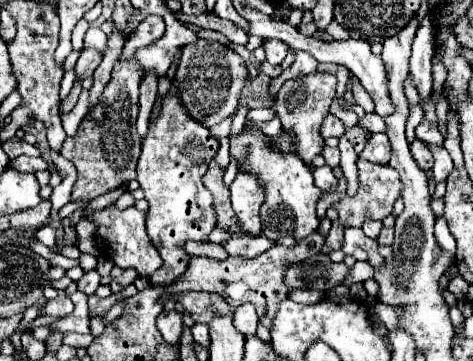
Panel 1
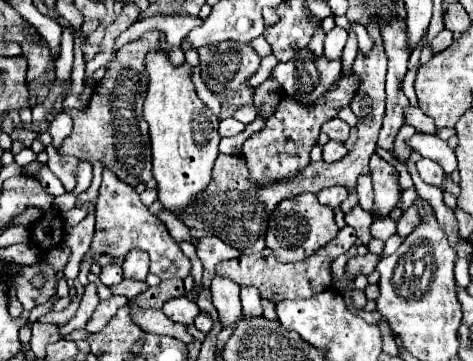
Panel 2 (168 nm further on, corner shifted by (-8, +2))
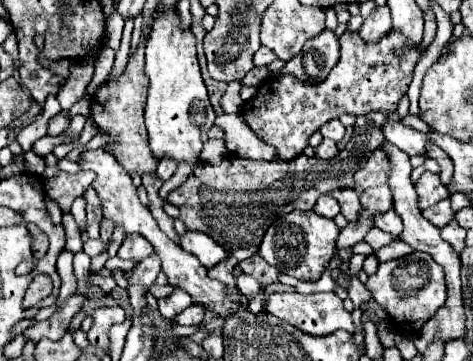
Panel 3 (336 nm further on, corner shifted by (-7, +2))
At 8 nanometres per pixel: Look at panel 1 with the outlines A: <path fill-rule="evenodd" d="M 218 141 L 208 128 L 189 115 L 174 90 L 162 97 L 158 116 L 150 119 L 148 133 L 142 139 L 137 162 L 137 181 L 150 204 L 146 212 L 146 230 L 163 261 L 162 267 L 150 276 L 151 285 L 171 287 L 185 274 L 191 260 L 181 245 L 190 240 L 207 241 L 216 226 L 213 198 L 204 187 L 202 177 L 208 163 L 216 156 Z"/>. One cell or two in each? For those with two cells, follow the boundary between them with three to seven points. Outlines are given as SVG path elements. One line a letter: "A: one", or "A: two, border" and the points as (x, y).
A: one

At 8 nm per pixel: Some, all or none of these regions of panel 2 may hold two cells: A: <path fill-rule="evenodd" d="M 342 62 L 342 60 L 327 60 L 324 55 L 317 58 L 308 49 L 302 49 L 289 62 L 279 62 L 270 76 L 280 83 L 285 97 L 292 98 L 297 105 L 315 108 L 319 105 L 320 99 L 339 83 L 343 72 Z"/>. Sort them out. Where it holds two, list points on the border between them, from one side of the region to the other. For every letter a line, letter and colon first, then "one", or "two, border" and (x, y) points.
A: one

